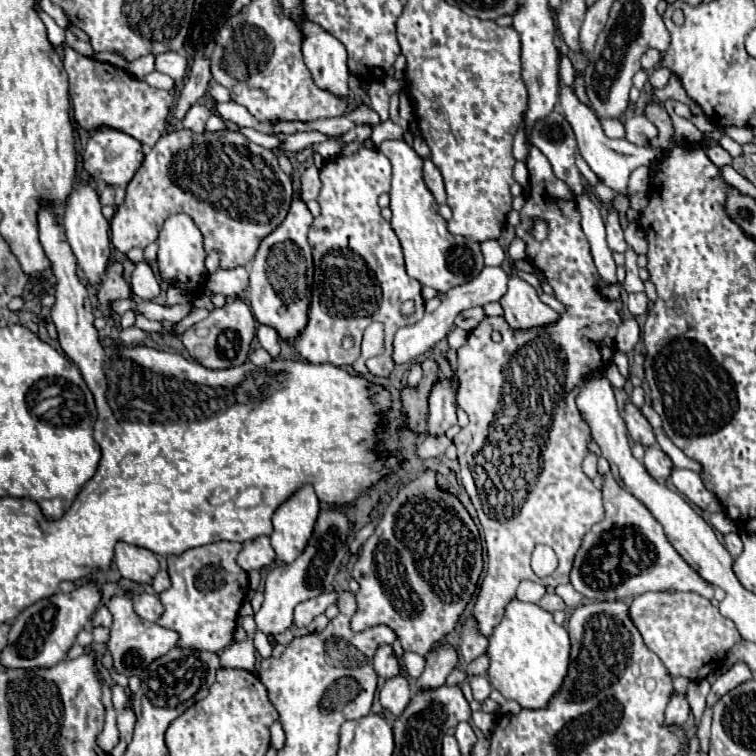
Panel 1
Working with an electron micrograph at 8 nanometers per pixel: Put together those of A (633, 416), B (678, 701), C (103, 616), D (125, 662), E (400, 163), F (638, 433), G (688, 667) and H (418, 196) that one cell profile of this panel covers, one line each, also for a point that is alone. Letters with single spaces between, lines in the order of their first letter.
A F
B
C
D
E H
G

